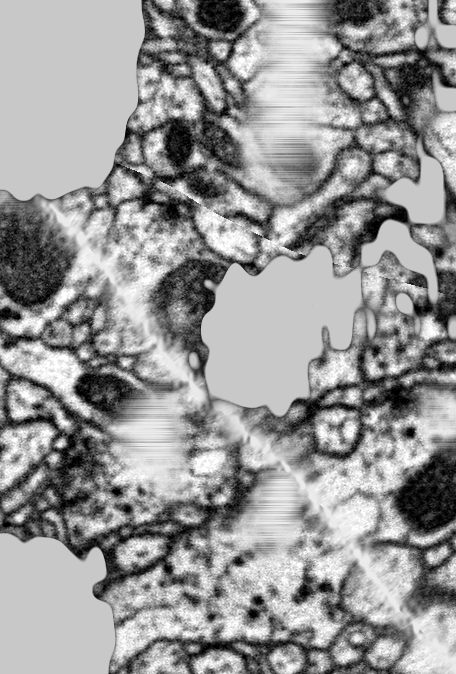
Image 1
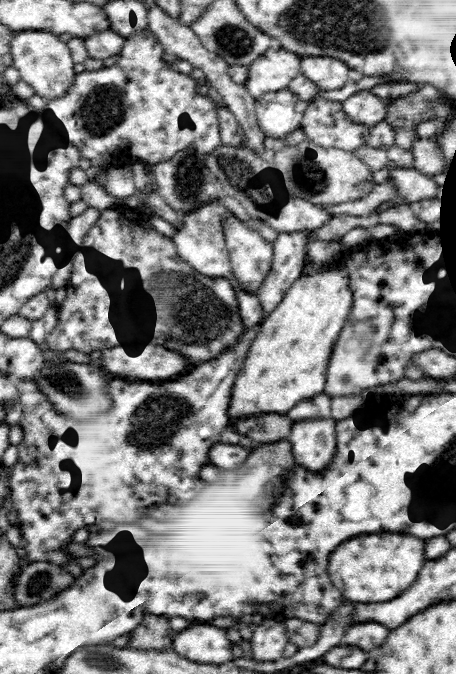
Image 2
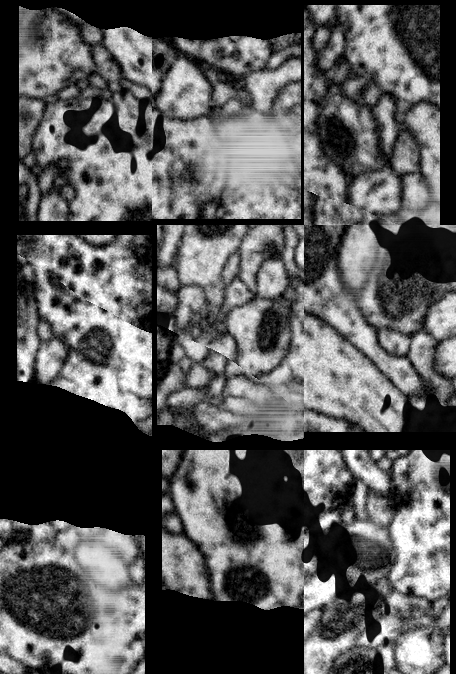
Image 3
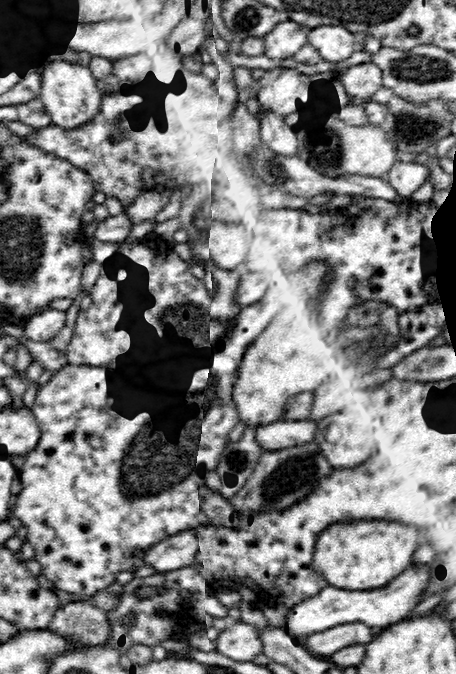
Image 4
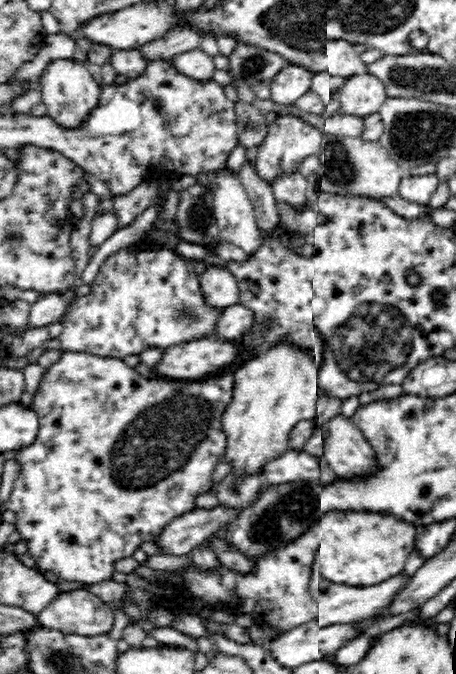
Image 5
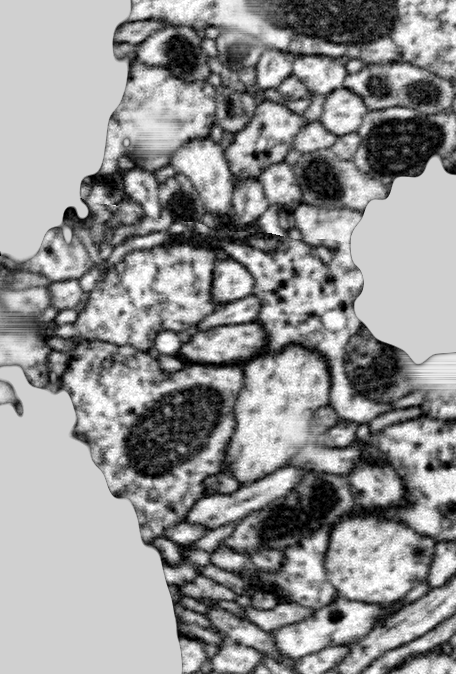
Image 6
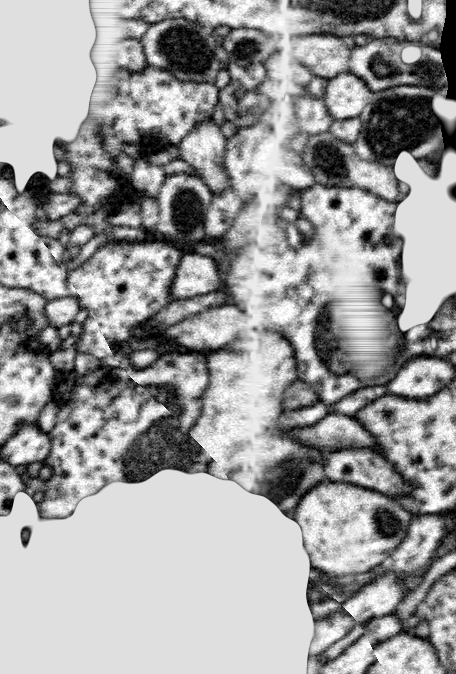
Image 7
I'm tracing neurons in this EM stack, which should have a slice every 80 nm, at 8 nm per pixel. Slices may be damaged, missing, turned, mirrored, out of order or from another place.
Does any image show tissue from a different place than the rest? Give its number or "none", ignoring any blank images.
none

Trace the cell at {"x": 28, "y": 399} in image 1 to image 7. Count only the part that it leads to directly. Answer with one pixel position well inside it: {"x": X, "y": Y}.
{"x": 30, "y": 445}

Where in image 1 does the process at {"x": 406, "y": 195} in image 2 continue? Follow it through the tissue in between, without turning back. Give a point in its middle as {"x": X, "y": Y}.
{"x": 394, "y": 166}

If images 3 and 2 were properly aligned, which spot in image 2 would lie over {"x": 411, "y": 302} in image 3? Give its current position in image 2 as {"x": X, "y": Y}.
{"x": 198, "y": 299}

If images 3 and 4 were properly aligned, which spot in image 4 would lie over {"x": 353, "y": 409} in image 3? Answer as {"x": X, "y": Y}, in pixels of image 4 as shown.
{"x": 319, "y": 305}

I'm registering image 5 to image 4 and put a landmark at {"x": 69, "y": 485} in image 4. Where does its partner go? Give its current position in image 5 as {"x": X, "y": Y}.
{"x": 65, "y": 474}

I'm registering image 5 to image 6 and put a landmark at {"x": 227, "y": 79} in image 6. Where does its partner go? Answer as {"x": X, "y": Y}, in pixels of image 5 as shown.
{"x": 244, "y": 98}

